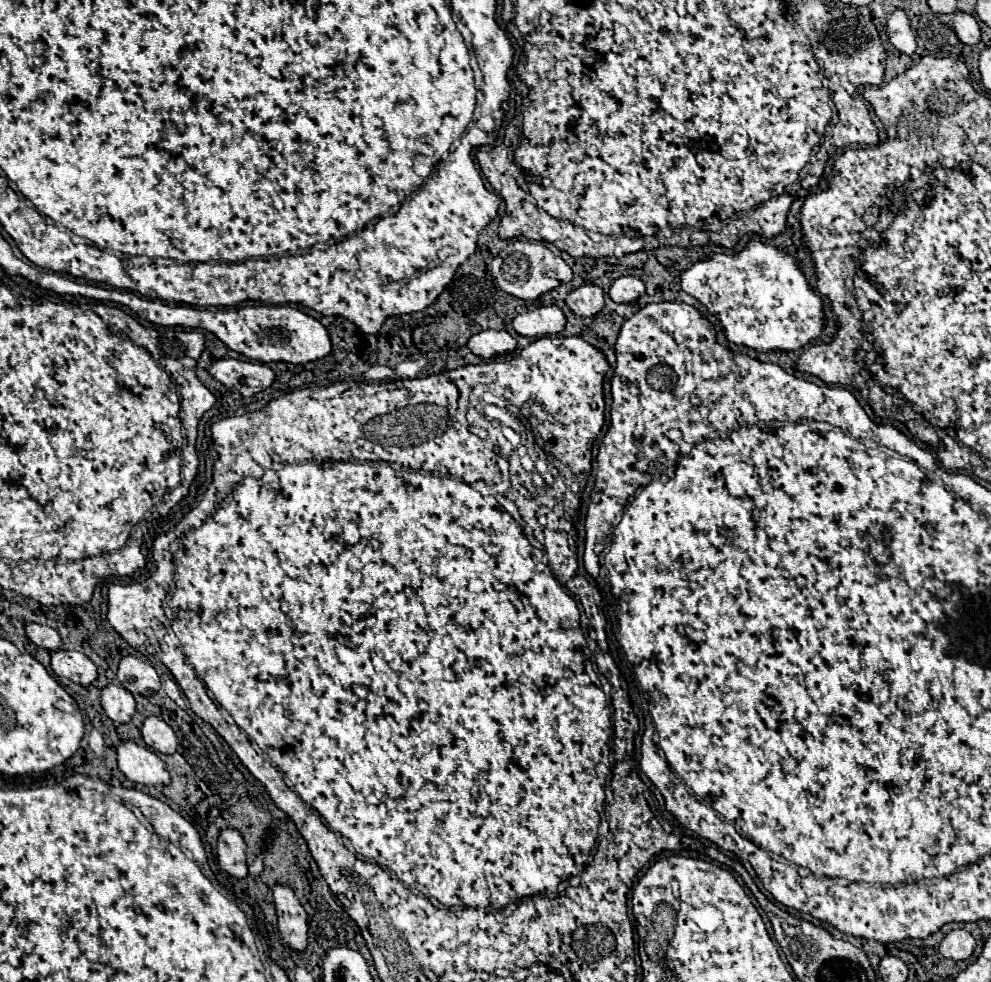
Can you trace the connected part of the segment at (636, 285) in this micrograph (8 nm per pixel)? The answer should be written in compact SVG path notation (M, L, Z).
M621 276L621 278L617 278L611 284L611 290L609 290L611 300L613 302L623 302L623 304L633 302L633 300L637 300L643 294L645 294L645 286L635 276Z

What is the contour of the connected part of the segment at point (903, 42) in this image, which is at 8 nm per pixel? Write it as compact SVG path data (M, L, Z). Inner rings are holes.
M895 10L893 16L889 18L887 22L887 34L889 34L889 42L903 54L911 56L917 48L917 42L915 42L915 36L913 36L913 30L911 30L911 24L909 24L909 18L903 10Z

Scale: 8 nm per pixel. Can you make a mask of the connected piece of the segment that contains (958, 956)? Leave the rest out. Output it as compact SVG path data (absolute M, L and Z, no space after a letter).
M963 928L951 930L939 946L939 952L951 960L967 960L971 958L973 950L975 950L975 938Z

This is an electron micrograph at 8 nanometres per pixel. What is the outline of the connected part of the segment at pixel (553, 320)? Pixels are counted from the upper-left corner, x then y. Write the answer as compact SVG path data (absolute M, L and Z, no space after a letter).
M539 306L513 318L513 328L521 336L549 336L565 328L565 316L557 306Z

